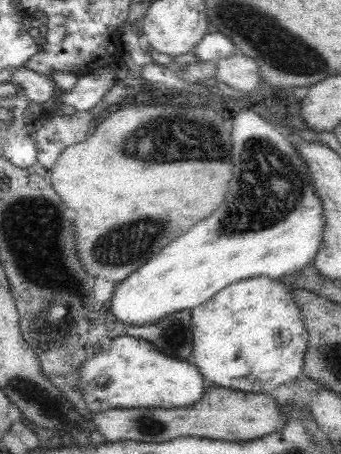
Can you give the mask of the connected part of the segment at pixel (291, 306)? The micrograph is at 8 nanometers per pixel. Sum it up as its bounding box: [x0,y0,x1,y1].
[192,276,308,393]

